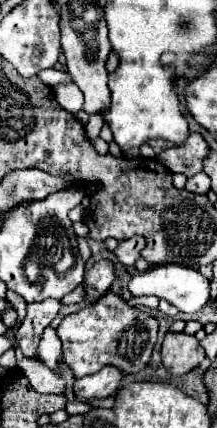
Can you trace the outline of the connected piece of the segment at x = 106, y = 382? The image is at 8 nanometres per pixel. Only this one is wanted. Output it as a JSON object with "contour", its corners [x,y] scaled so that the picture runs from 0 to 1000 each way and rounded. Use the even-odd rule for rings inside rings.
{"contour":[[[470,860],[470,869],[387,879],[378,888],[341,893],[341,921],[359,939],[406,939],[433,930],[498,930],[535,916],[562,879],[525,869],[525,860]]]}

